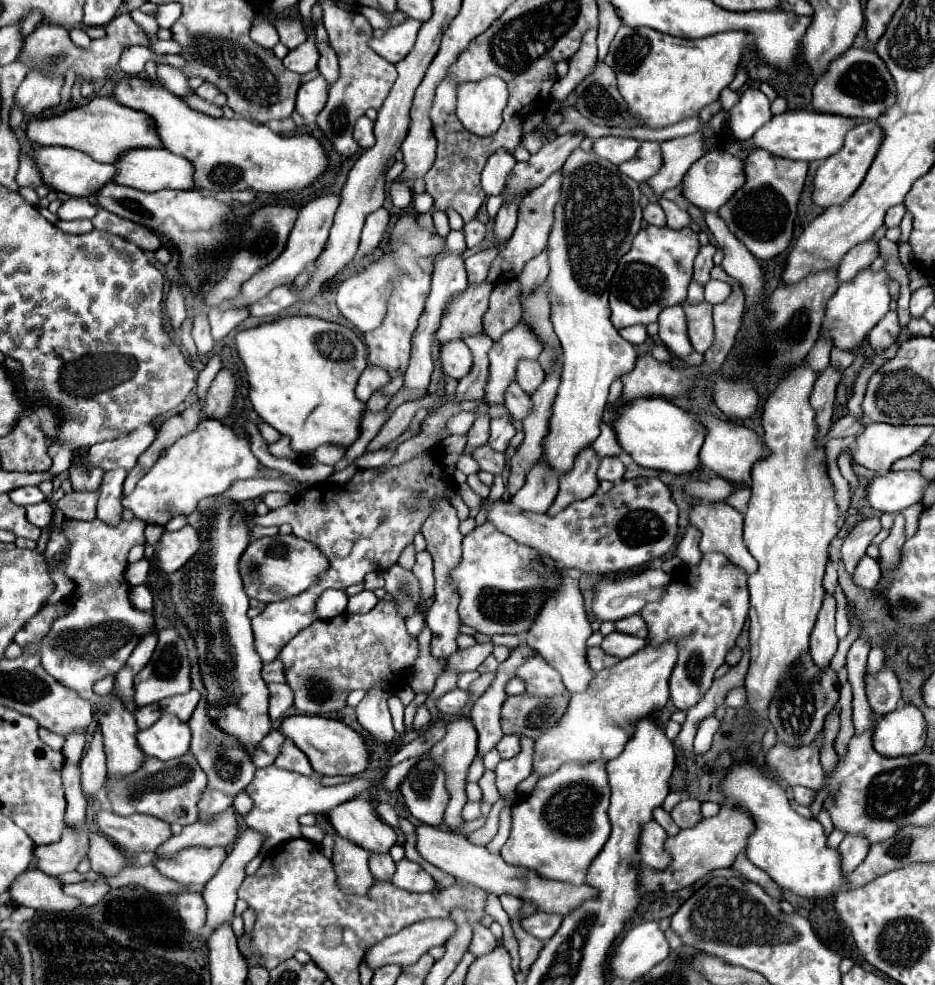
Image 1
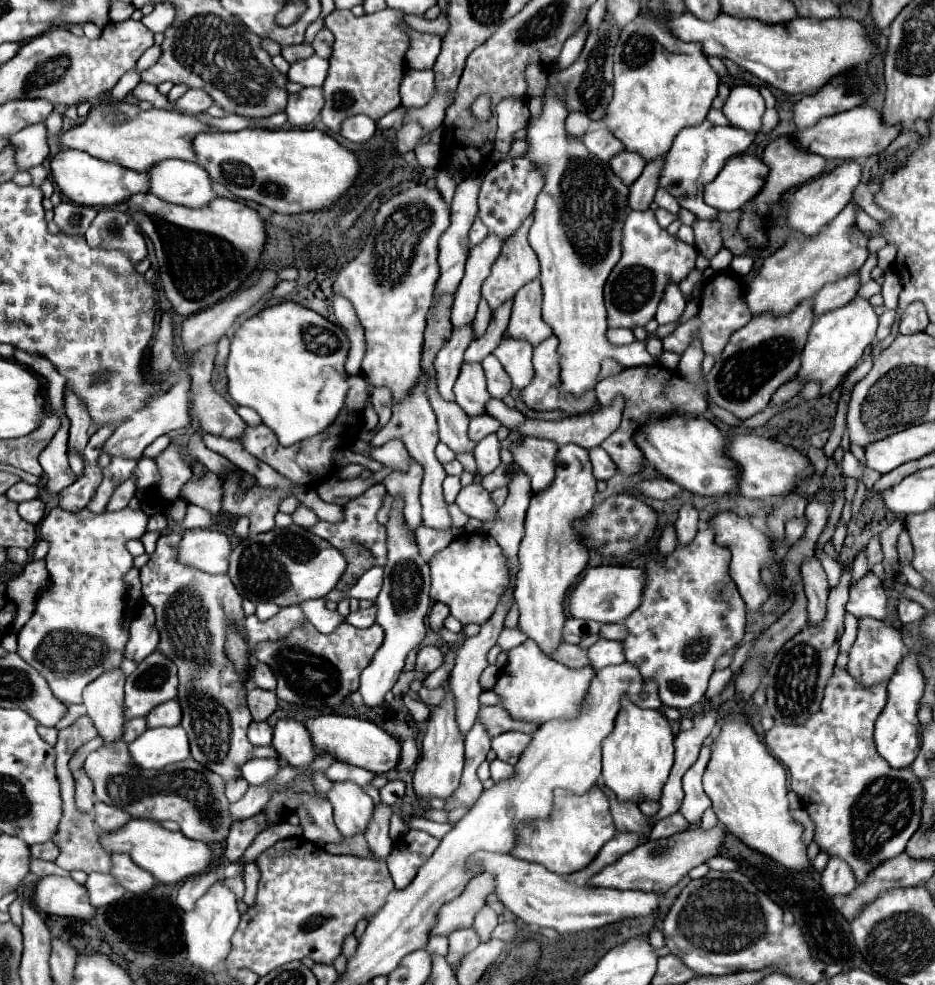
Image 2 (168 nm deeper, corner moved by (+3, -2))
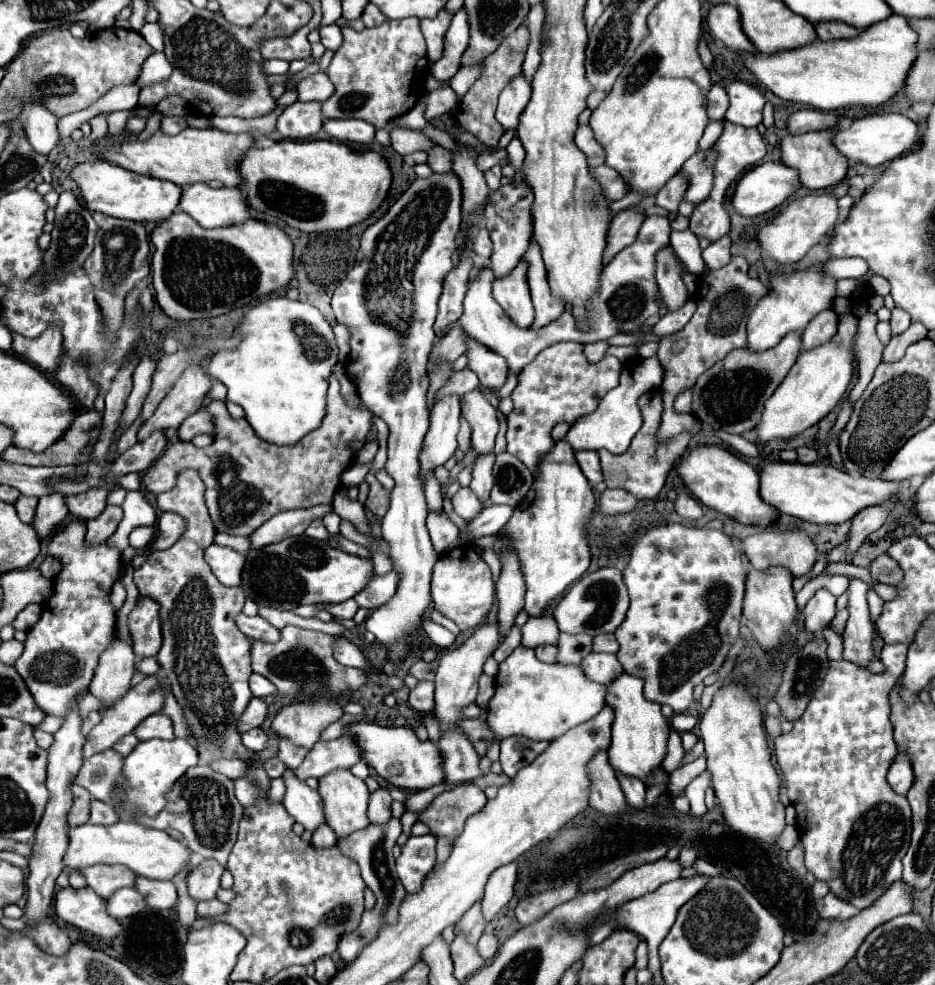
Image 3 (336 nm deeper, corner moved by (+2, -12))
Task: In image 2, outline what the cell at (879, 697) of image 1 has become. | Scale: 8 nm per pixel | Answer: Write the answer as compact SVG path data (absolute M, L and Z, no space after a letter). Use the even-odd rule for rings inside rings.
M864 617L858 621L858 637L850 649L850 661L848 661L848 671L850 675L854 675L854 679L858 679L860 685L866 685L868 689L872 685L878 683L888 683L890 675L894 675L902 655L904 655L904 643L900 637L900 631L894 631L890 627L886 627L882 621L872 619L872 617Z

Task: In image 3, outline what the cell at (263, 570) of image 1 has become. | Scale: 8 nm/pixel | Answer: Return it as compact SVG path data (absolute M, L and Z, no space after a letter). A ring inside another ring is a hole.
M299 535L249 551L241 587L247 591L247 597L259 605L291 611L299 605L347 601L363 591L373 575L371 559L333 549L327 541Z

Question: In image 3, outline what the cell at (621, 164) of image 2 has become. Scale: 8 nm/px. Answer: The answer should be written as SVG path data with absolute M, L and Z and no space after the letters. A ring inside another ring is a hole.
M601 165L595 168L590 168L592 176L594 176L602 187L604 196L609 201L617 201L629 193L627 185L623 183L621 175L613 169L609 169L607 165Z

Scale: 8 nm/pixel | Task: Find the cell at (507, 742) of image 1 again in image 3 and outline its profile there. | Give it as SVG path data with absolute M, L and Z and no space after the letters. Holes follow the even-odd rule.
M507 737L501 741L501 765L503 773L515 777L515 773L535 761L545 749L549 741L531 741L529 737Z

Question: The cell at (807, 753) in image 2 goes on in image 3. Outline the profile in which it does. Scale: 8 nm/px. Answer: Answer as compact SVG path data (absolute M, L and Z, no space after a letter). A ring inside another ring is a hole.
M885 645L883 663L887 671L873 675L851 661L829 661L829 671L821 687L813 693L803 717L793 731L775 739L775 757L782 771L789 801L797 809L797 827L805 851L805 867L815 879L825 881L833 895L867 909L891 883L901 879L901 859L911 839L911 807L907 797L897 795L885 775L895 759L895 741L889 723L889 691L905 669L907 645Z

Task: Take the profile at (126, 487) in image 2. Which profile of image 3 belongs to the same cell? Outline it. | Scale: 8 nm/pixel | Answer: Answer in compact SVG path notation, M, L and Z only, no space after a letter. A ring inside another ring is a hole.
M105 507L105 511L87 521L87 533L85 533L85 541L87 545L103 545L107 541L107 537L111 537L119 525L119 521L123 519L123 511L121 507Z

